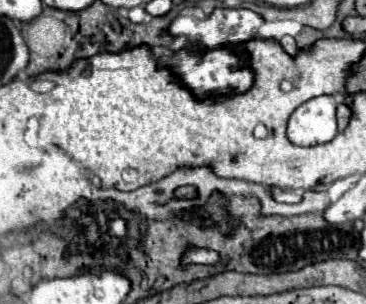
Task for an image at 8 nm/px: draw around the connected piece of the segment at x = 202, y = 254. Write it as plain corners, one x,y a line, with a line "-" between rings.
191,249
187,255
185,255
185,259
183,259
183,263
217,263
217,259
219,259
219,255
215,253
215,251
207,251
207,249

